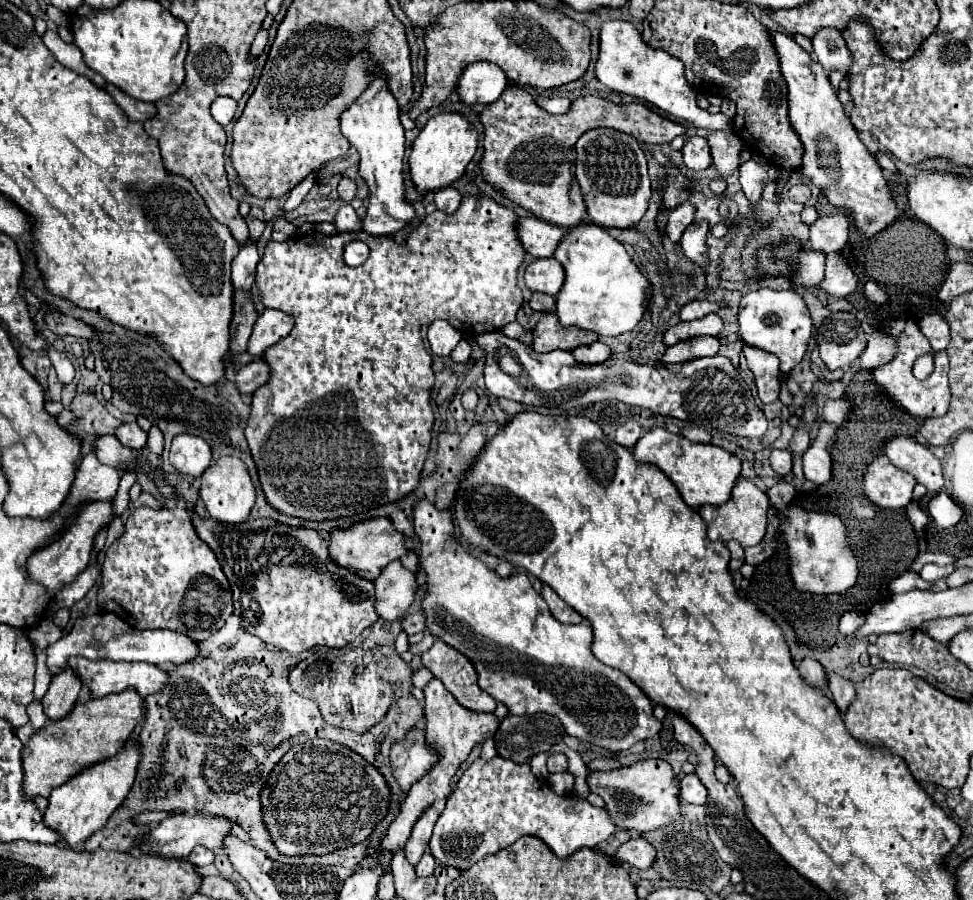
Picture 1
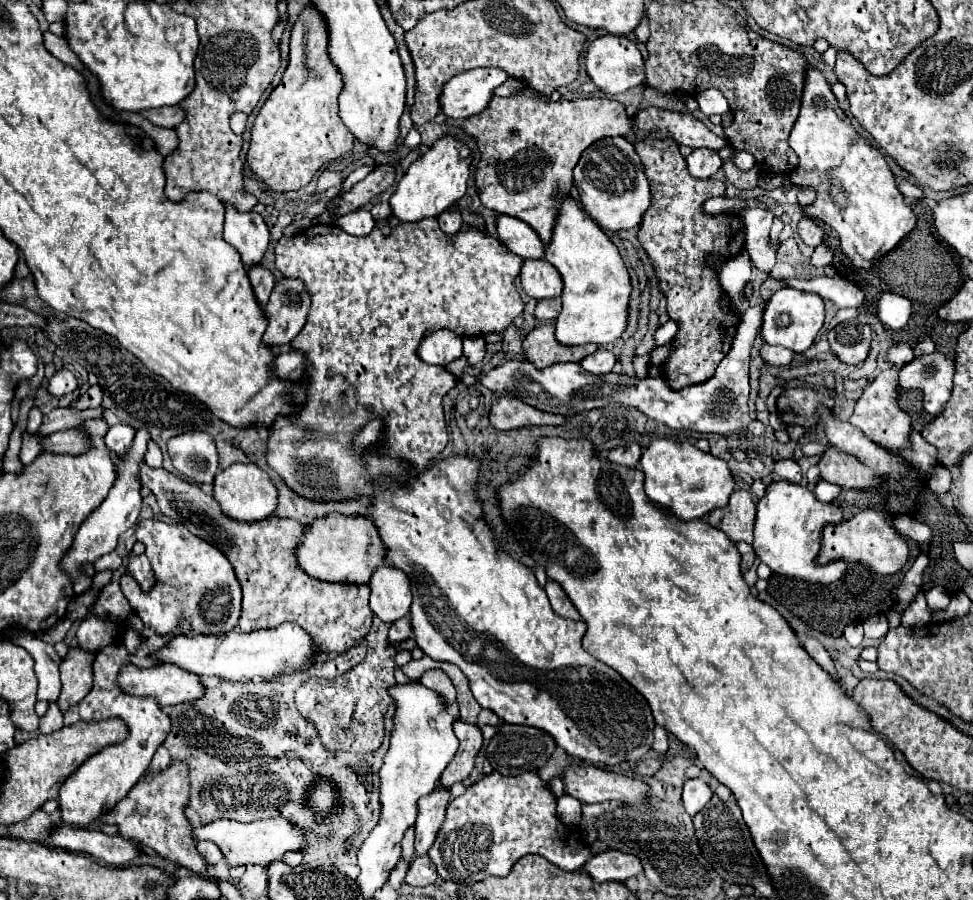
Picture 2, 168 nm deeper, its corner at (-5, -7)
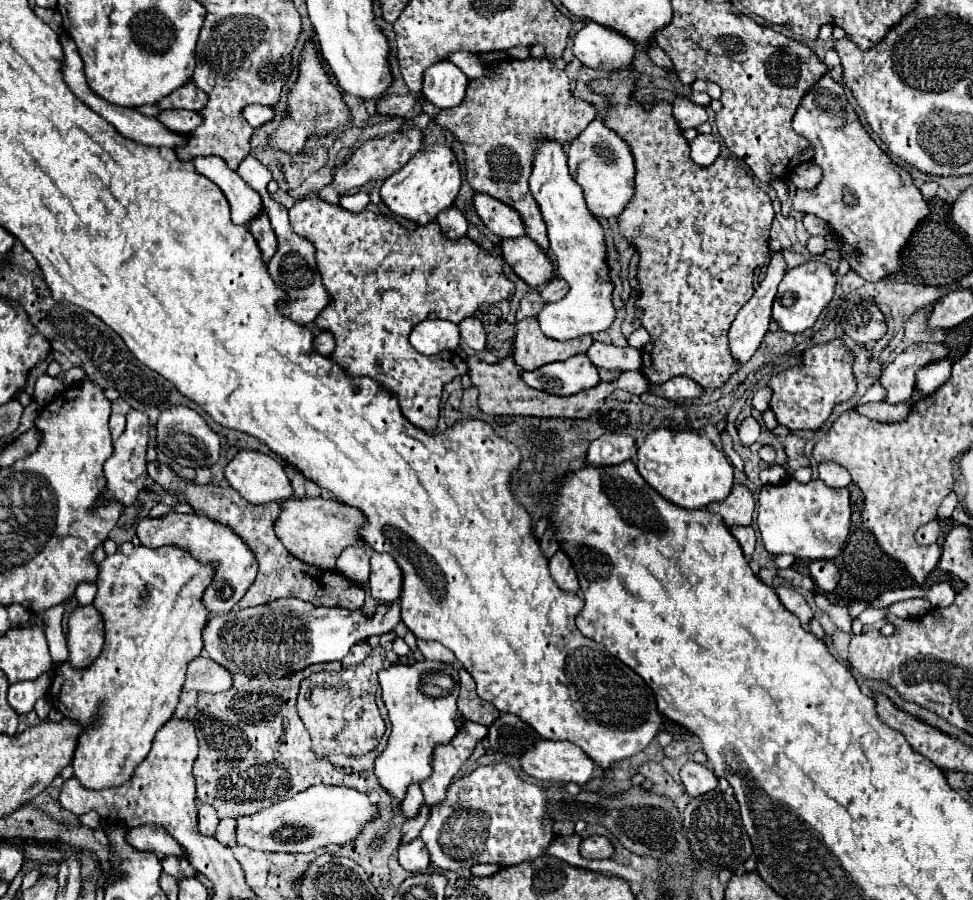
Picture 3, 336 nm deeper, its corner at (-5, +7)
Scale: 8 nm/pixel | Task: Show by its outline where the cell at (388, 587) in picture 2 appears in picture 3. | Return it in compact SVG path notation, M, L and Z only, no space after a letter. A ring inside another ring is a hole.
M371 554L371 576L369 576L369 590L373 598L381 604L397 602L401 598L403 588L403 572L393 560L391 554Z

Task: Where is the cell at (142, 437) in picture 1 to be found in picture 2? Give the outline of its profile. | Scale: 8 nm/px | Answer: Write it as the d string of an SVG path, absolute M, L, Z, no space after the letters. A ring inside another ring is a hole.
M115 424L109 428L109 432L105 434L105 444L111 452L115 454L125 454L133 442L133 434L135 430L125 426L125 424Z

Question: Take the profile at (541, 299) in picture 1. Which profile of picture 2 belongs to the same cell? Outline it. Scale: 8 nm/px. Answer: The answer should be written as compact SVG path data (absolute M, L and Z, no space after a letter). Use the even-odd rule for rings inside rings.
M547 298L537 302L535 308L535 318L539 320L555 320L561 312L561 298Z

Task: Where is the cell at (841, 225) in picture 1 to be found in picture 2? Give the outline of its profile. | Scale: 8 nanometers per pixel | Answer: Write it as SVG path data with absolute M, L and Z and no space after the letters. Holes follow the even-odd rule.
M825 244L817 246L815 252L813 252L813 256L811 256L811 264L817 266L817 268L831 264L831 260L833 260L833 254L831 254L831 250L829 250Z

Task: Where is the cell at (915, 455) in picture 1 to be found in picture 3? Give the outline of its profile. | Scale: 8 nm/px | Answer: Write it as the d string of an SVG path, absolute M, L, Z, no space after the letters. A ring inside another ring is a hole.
M917 342L901 352L893 362L883 370L879 384L885 390L887 404L901 404L911 398L915 386L915 372L925 366L925 362L941 360L947 356L947 348L943 344L933 342Z

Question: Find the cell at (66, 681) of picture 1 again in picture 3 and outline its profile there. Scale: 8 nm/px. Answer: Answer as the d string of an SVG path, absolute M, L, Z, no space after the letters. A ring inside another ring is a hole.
M79 606L69 616L67 632L69 664L75 670L89 668L103 648L103 622L93 606Z

